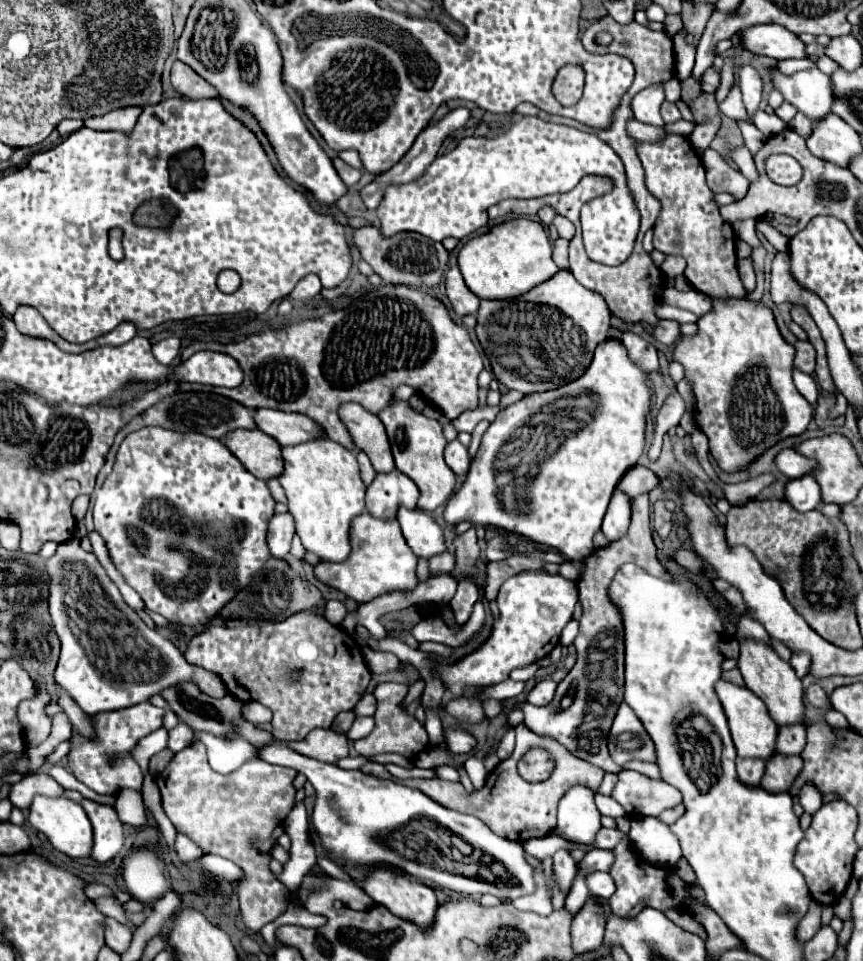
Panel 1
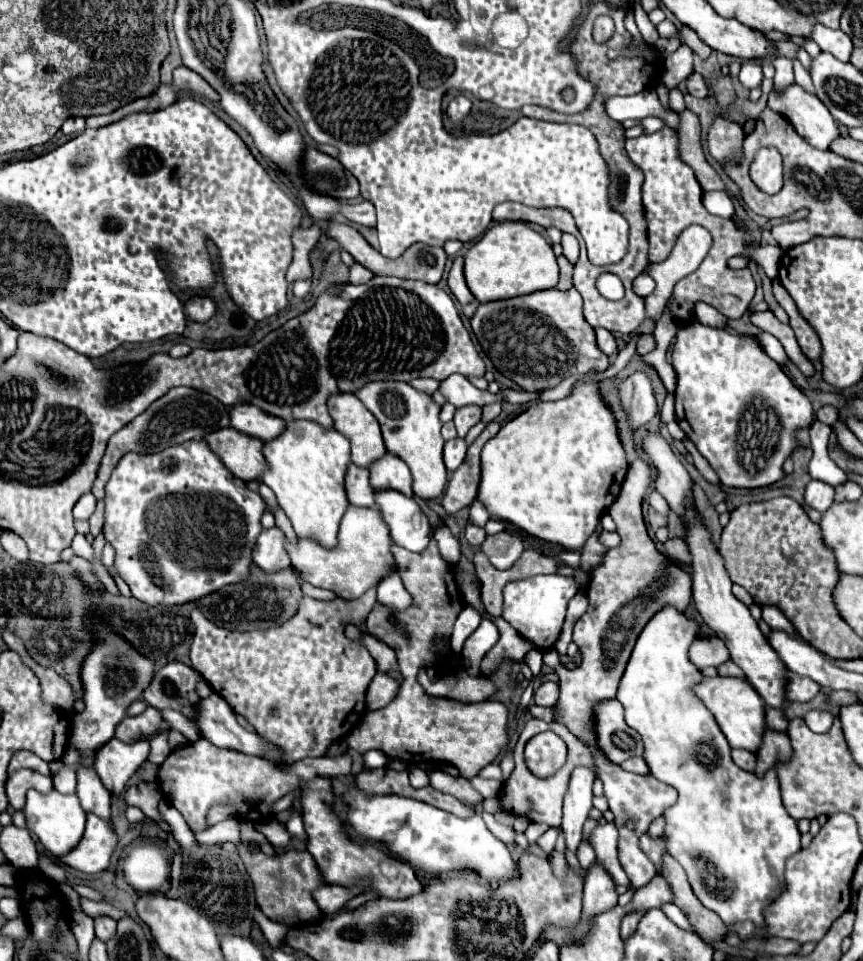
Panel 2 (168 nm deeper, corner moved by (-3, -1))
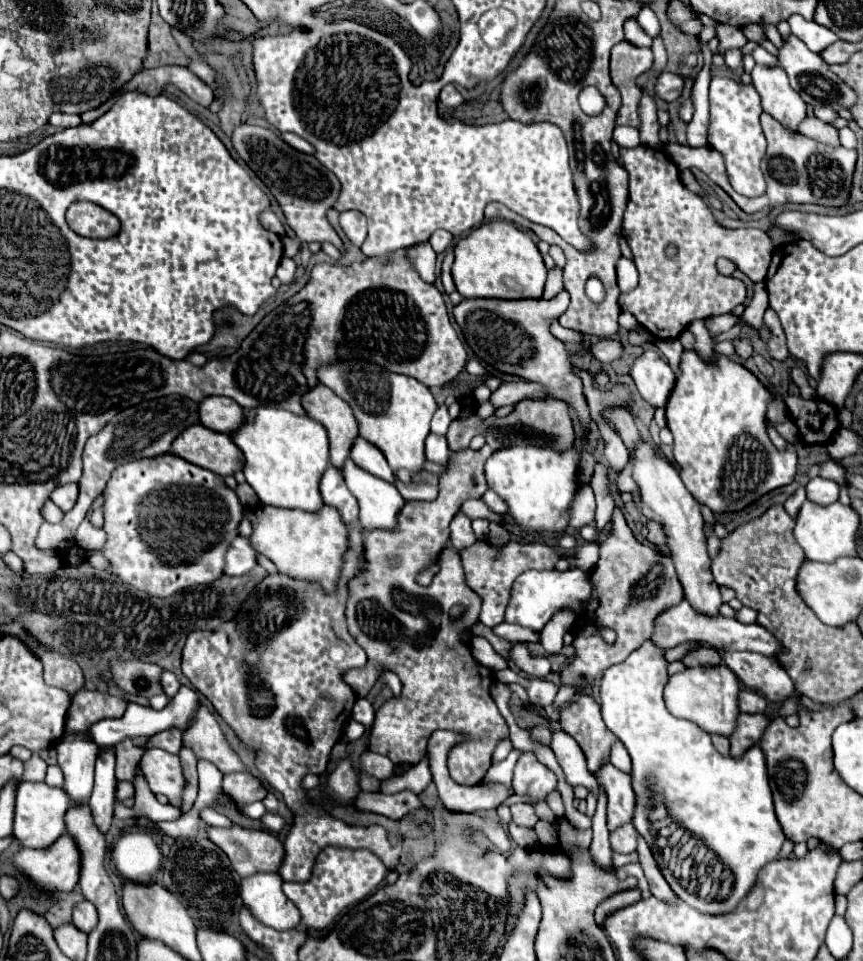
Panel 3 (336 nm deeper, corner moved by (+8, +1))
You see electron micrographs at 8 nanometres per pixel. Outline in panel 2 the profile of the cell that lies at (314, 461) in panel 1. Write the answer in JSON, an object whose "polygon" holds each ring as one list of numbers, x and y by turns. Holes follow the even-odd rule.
{"polygon":[[292,420,282,436,264,442,264,456,270,470,262,476,262,482,274,490,296,534,334,550,338,544,340,520,350,506,344,488,344,476,352,462,350,442,338,430,328,430,310,420]]}

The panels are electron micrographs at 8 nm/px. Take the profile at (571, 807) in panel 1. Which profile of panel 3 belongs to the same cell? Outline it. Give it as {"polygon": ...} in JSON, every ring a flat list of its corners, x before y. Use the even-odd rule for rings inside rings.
{"polygon":[[561,730,553,732,549,748,557,756,557,762,561,764,565,778,571,786,579,786,579,784,581,786,595,786,597,784,597,780,587,770,587,762,585,762,581,748,577,746,577,742,569,734,565,734]]}

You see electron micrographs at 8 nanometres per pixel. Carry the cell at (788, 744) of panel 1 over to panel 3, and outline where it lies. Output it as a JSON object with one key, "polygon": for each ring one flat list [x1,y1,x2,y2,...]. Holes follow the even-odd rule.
{"polygon":[[741,690,741,694,737,696,737,704,741,712,749,712,749,714,765,712,765,706,767,706,765,698,753,690]]}

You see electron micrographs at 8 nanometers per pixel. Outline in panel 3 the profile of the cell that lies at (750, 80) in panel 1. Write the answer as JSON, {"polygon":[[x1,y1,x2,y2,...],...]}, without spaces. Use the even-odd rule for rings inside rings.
{"polygon":[[731,48,731,50,727,50,727,52,723,54,723,58,725,58,725,64,727,64,731,70,741,68,743,54,741,54,741,50,739,50,739,48]]}

